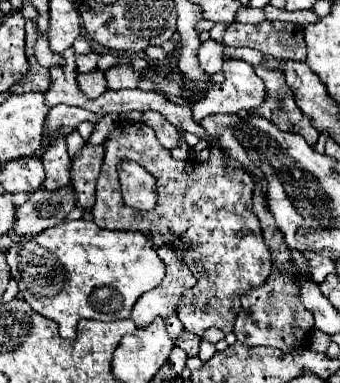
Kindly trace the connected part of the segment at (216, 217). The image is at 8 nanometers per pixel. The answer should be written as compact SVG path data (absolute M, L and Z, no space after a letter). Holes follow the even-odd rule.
M120 123L104 141L104 163L92 215L94 223L102 229L144 229L144 233L152 235L156 249L160 245L172 245L198 279L178 305L178 317L184 329L200 337L208 327L230 333L240 311L240 295L262 285L272 269L270 247L252 211L252 191L252 175L244 169L226 167L226 157L220 147L210 147L208 161L176 161L170 151L158 143L148 125ZM122 161L136 161L154 175L160 197L152 211L136 211L122 205L116 169Z

